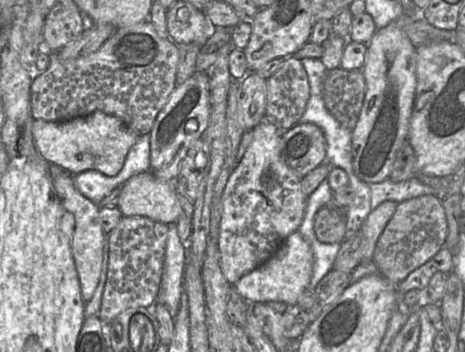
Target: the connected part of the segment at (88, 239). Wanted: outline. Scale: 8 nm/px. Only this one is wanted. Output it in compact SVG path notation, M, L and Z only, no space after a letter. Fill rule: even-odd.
M64 172L61 175L52 177L54 190L63 206L61 218L61 229L70 240L71 252L78 273L81 295L85 302L88 302L98 285L103 262L103 247L105 233L98 222L100 208L76 188L73 175Z

